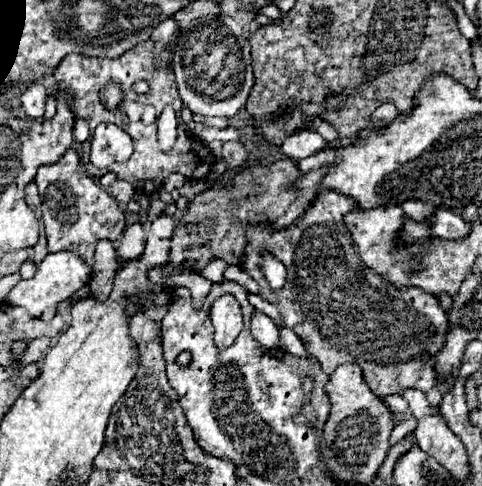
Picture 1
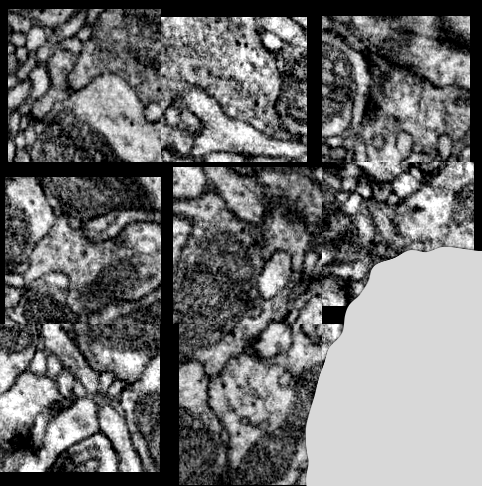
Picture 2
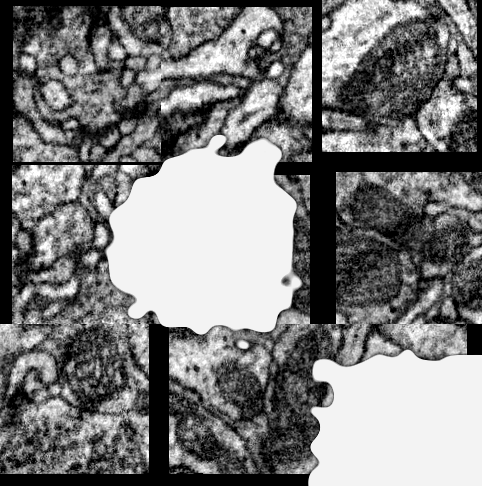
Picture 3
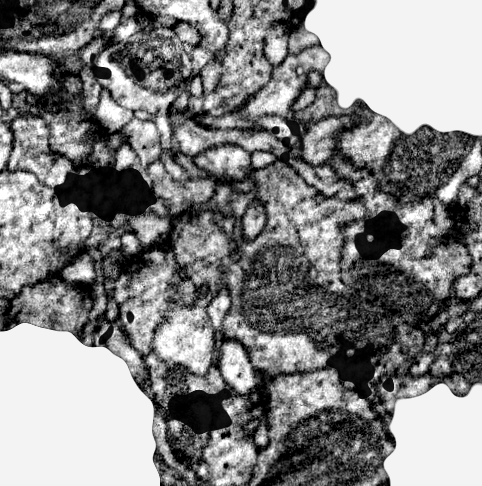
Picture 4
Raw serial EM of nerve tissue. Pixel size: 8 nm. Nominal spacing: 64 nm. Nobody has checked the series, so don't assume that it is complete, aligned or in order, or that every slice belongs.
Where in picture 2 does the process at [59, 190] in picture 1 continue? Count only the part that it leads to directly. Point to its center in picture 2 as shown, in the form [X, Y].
[446, 217]

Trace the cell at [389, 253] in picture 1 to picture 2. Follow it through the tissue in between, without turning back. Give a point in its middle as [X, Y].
[125, 269]

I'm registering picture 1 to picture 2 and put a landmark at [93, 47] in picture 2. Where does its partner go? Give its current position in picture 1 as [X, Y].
[457, 43]

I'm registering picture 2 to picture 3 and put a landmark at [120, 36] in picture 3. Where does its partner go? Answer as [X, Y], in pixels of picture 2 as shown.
[353, 112]

